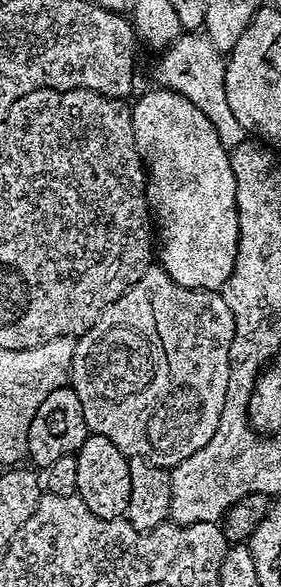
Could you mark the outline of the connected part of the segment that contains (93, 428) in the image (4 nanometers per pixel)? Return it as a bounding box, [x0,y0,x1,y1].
[69,265,235,468]

